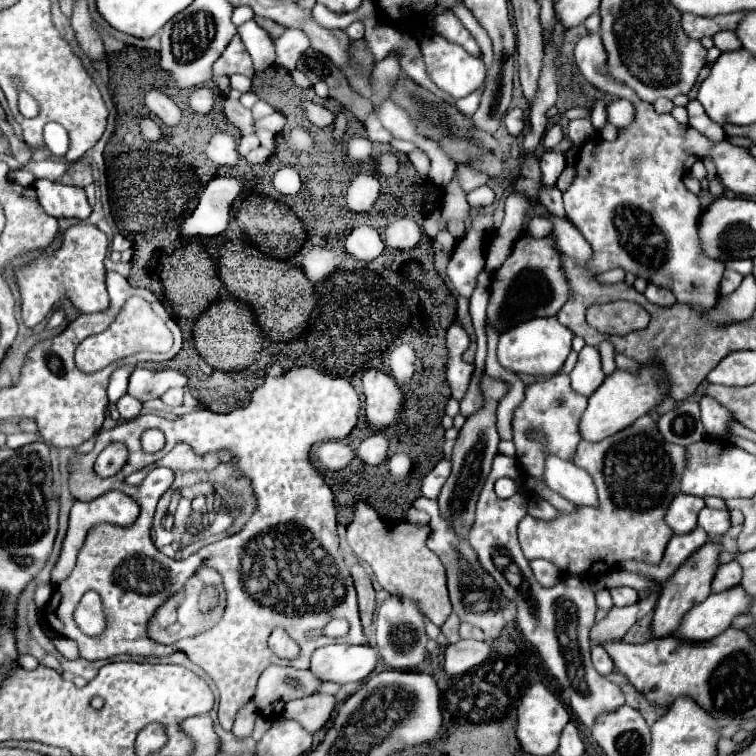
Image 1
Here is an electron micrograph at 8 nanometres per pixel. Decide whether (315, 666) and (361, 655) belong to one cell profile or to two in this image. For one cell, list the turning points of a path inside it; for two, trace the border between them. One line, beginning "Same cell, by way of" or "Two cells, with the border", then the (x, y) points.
Same cell, by way of (338, 661)

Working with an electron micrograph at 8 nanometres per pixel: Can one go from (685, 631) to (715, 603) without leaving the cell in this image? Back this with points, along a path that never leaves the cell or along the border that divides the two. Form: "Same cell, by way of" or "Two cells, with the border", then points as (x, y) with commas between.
Same cell, by way of (697, 613)

